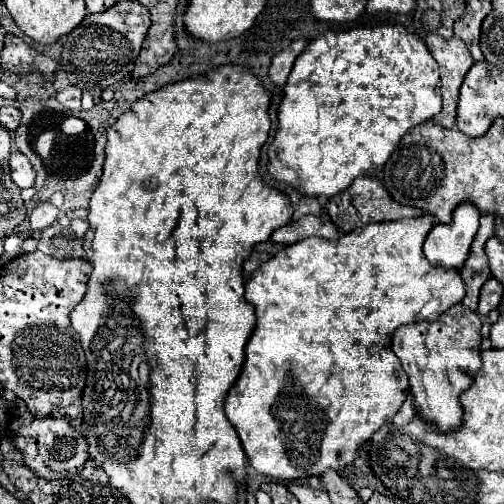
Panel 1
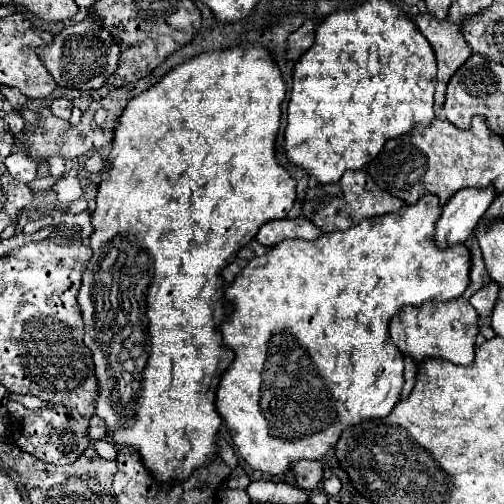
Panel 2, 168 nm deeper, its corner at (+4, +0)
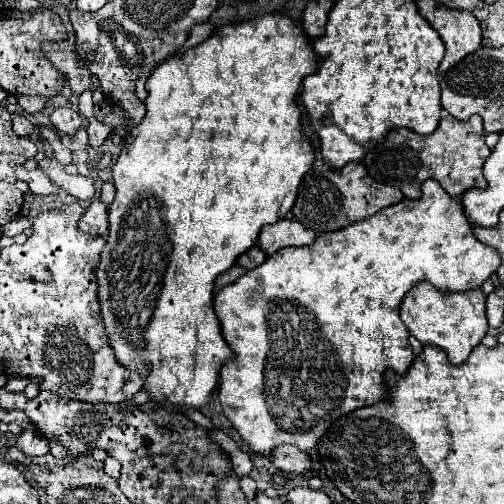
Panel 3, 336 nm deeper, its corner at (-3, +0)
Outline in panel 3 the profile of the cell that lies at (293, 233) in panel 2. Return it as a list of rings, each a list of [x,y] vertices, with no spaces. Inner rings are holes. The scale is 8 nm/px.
[[[281,219],[273,225],[265,225],[259,233],[259,247],[267,251],[267,255],[291,247],[291,245],[311,245],[317,239],[317,235],[303,227],[297,219]]]

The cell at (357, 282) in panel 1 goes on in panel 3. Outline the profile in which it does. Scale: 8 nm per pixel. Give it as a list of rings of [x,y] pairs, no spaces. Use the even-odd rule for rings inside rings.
[[[429,179],[429,183],[425,183],[421,187],[423,195],[417,201],[411,199],[403,199],[397,205],[391,205],[379,213],[375,213],[373,217],[365,219],[365,221],[357,221],[345,229],[333,231],[333,233],[323,233],[315,239],[313,245],[305,245],[305,247],[287,247],[287,249],[279,249],[277,253],[269,255],[265,259],[263,265],[243,273],[235,283],[223,287],[215,299],[213,299],[213,307],[215,313],[221,321],[221,331],[225,341],[229,343],[229,347],[235,353],[235,359],[223,363],[221,373],[219,373],[219,401],[223,407],[225,417],[233,423],[233,427],[237,429],[237,433],[249,443],[251,451],[263,457],[271,457],[273,449],[279,445],[295,445],[301,451],[311,451],[317,447],[317,443],[325,437],[327,429],[341,417],[347,415],[355,409],[367,407],[367,405],[375,405],[379,401],[387,401],[389,397],[389,387],[385,383],[385,371],[391,369],[395,371],[395,375],[405,375],[407,367],[411,367],[413,363],[413,351],[409,345],[409,333],[407,327],[403,325],[403,321],[399,319],[399,305],[401,299],[405,297],[407,291],[411,291],[417,283],[431,283],[433,287],[437,287],[441,293],[455,293],[455,291],[467,291],[467,289],[479,289],[483,285],[483,281],[497,271],[499,267],[499,255],[483,245],[481,241],[477,241],[477,237],[473,235],[473,227],[467,223],[467,219],[463,219],[463,205],[459,199],[447,195],[443,191],[443,187]]]

